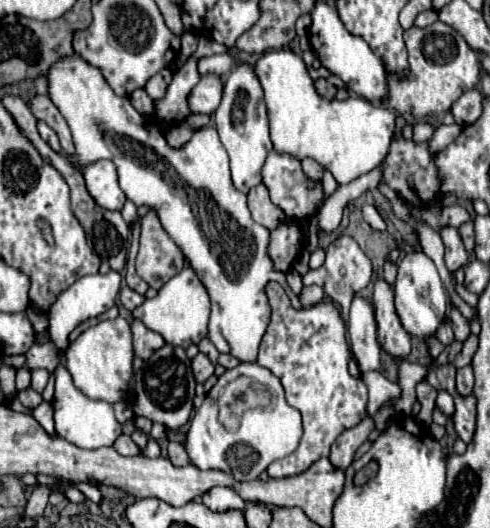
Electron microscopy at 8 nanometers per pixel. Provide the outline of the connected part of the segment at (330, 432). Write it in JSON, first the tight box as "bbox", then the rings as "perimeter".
{"bbox":[258,282,368,478],"perimeter":[[[276,282],[266,284],[266,296],[272,318],[260,344],[258,364],[280,378],[288,404],[302,414],[304,422],[304,436],[298,448],[268,466],[270,478],[286,478],[304,472],[318,458],[328,456],[334,440],[346,428],[354,428],[354,424],[364,420],[368,388],[362,378],[354,378],[348,372],[352,350],[346,340],[344,318],[334,302],[318,302],[310,308],[294,310],[288,302],[280,304],[280,284]]]}

